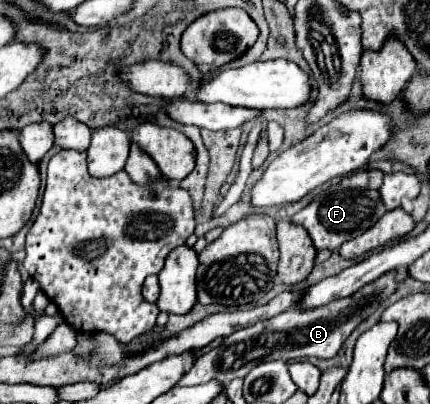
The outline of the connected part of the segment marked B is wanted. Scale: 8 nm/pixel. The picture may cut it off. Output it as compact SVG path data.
M395 270L383 274L377 278L377 282L369 282L369 286L363 286L357 290L357 294L351 294L349 298L339 298L329 302L327 306L321 306L317 310L303 310L301 306L289 308L265 322L253 324L249 328L241 328L233 332L227 340L223 340L221 346L209 350L197 364L189 370L189 374L183 376L179 384L183 386L193 386L207 382L211 378L221 380L221 382L231 382L235 378L243 378L261 362L269 360L295 360L295 358L333 358L341 350L343 342L347 336L365 320L369 318L389 296L395 294L399 286L399 280L395 276Z

